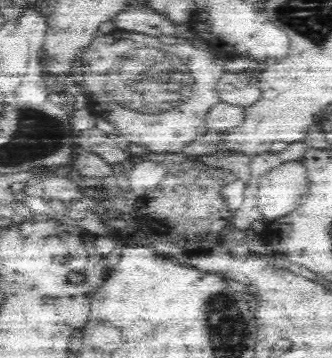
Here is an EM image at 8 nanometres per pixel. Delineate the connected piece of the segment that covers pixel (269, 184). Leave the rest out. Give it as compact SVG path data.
M287 162L267 172L257 194L257 210L262 221L268 223L292 212L304 190L304 168L298 162Z

